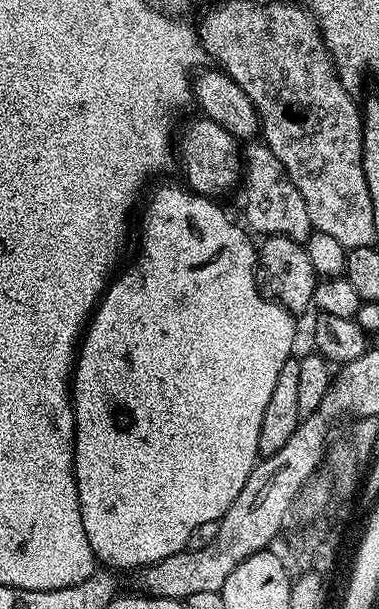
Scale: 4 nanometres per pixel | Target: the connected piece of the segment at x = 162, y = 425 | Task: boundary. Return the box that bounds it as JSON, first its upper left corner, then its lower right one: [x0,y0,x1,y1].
[70,186,295,572]

